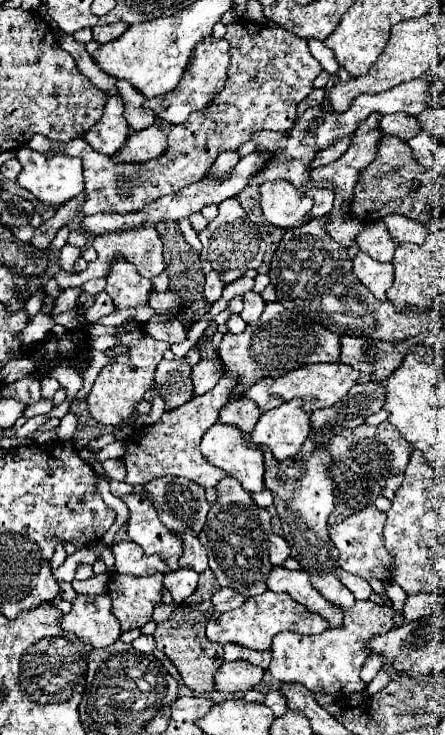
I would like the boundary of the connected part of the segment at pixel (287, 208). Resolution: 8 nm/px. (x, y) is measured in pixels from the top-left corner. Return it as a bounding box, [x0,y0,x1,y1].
[261,180,313,228]

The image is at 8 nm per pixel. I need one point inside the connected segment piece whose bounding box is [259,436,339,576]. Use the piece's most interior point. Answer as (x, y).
(303, 492)

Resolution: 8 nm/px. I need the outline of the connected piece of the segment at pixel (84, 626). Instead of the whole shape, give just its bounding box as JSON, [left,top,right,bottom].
[61,594,121,648]

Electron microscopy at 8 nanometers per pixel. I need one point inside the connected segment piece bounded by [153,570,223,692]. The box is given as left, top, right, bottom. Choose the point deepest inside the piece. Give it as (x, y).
(182, 637)

